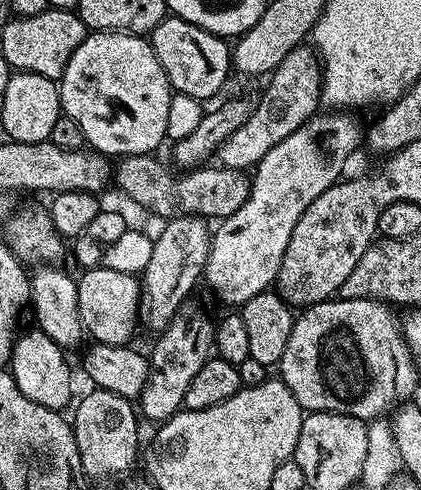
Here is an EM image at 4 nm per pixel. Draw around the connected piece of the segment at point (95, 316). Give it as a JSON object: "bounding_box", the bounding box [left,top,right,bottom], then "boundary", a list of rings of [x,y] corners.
{"bounding_box":[76,264,142,346],"boundary":[[[103,264],[88,268],[79,275],[76,283],[78,292],[78,312],[87,337],[92,342],[123,346],[131,343],[132,333],[138,330],[138,311],[142,297],[142,286],[137,275],[114,272]]]}

